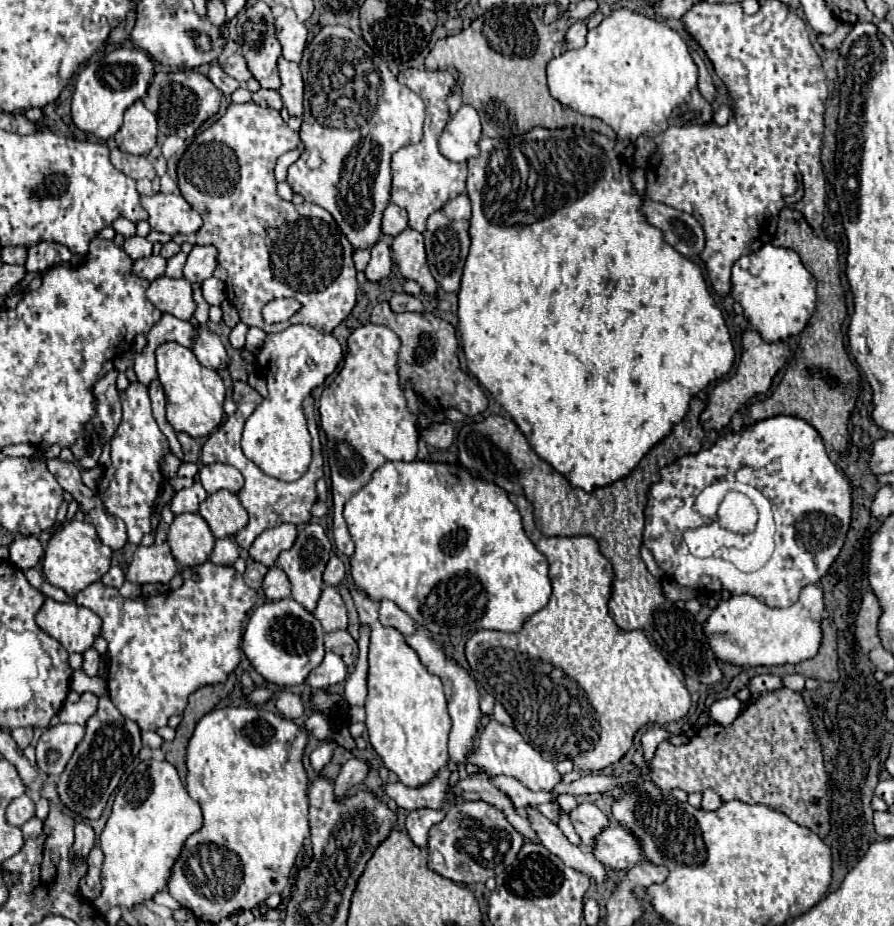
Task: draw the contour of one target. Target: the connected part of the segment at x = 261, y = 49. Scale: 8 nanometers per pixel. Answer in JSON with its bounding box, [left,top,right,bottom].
[237,1,281,91]

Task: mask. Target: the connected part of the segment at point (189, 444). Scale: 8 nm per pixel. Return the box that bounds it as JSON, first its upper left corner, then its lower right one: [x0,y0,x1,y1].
[177,433,201,461]

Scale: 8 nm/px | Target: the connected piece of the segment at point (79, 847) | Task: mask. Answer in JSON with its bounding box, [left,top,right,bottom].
[73,821,95,857]

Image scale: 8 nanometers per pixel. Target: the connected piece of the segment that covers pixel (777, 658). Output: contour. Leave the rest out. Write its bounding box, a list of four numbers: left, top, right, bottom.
[705,585,825,667]

